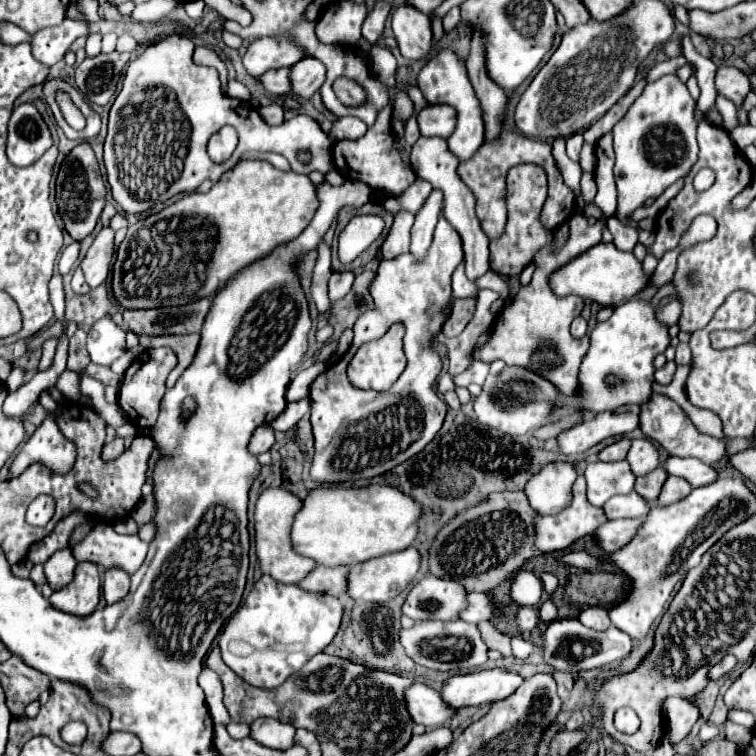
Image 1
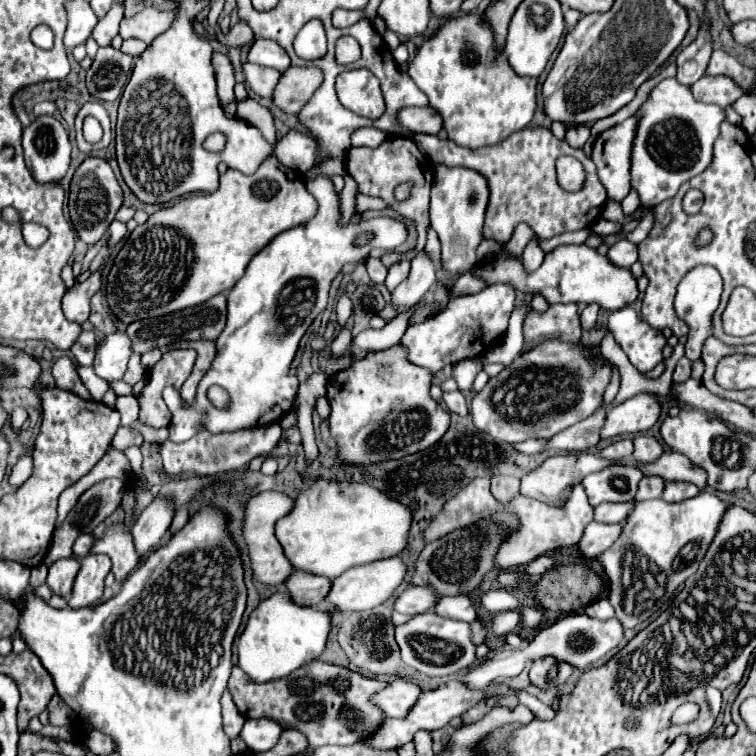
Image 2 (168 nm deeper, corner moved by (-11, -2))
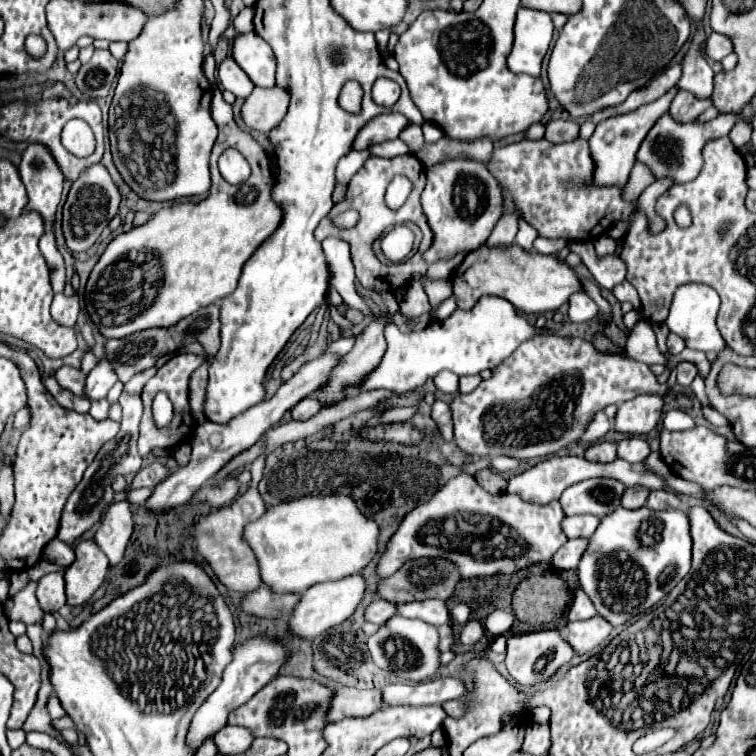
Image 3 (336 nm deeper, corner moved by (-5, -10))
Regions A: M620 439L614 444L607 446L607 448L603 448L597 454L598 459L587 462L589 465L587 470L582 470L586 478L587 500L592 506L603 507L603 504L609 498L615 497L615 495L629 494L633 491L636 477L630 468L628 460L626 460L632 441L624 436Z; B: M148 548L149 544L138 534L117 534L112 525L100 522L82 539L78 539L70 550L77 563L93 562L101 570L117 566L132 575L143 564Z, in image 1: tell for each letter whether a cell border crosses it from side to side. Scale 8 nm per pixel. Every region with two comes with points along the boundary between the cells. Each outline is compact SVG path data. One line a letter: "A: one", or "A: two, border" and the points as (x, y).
A: two, border (597, 459), (602, 461), (625, 459)
B: one

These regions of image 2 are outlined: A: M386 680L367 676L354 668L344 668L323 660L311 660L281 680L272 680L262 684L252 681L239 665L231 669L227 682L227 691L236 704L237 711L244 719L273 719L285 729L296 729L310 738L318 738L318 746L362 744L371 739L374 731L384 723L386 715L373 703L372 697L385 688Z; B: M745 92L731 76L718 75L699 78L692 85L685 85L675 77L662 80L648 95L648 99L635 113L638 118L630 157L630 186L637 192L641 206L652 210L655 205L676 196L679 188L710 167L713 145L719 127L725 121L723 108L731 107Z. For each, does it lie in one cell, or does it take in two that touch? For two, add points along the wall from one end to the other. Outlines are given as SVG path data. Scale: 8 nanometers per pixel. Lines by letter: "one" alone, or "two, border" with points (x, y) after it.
A: one
B: two, border (691, 85), (692, 94), (697, 99), (719, 105), (722, 108)

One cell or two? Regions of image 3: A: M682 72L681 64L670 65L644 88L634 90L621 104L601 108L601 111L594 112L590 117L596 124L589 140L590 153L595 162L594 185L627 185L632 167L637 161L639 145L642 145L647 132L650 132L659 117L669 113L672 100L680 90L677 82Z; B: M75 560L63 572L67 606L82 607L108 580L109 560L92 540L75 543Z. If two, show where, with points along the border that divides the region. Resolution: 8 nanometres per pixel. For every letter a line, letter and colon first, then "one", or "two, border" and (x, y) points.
A: two, border (676, 85), (656, 99), (643, 103), (631, 111), (602, 119), (596, 125)
B: one

